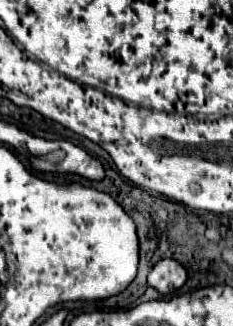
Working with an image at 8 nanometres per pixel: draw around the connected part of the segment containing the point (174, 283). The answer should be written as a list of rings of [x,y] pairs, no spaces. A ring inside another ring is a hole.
[[[173,258],[159,260],[153,266],[153,270],[149,272],[149,286],[157,288],[163,296],[181,288],[185,284],[185,280],[187,280],[187,270],[183,268],[181,262],[173,260]]]

